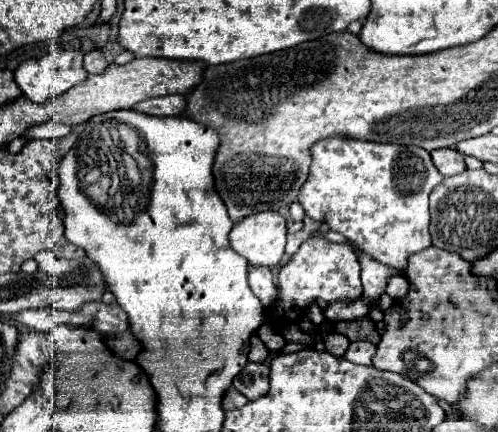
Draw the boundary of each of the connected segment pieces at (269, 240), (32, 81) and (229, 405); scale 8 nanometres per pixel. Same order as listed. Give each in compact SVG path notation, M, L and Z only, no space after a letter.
M258 212L234 224L230 244L252 266L274 268L284 256L286 234L286 218L280 212Z
M50 45L46 54L38 56L38 58L30 58L18 66L18 70L14 72L16 84L20 86L22 94L28 96L36 104L56 98L56 96L64 94L68 88L86 80L88 72L82 66L82 56L84 56L82 50L62 49L58 45Z
M230 388L222 400L222 408L224 410L234 410L234 408L242 408L248 400L236 390L236 388Z

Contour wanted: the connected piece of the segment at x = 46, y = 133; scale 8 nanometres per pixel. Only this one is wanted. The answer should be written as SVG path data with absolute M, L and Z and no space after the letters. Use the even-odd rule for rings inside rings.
M44 122L40 126L34 126L26 132L28 138L52 138L52 140L58 140L58 138L64 138L70 134L70 126L66 124L56 124L56 122Z

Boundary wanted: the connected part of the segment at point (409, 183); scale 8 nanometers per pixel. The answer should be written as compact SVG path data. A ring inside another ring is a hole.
M326 138L312 146L310 172L308 180L300 188L298 202L306 208L306 214L320 222L326 222L330 230L344 234L376 262L402 272L408 264L410 254L430 246L428 196L432 188L442 180L444 176L434 168L432 158L424 148L378 144L352 138Z

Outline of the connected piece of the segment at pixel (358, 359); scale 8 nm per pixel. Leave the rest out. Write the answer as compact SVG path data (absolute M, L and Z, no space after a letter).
M358 340L358 342L350 342L350 346L348 346L344 358L350 360L352 364L370 366L374 354L376 354L376 344L366 342L366 340Z

